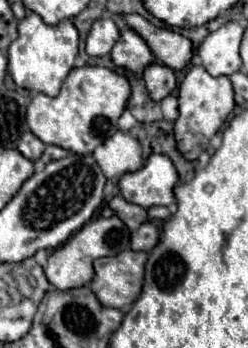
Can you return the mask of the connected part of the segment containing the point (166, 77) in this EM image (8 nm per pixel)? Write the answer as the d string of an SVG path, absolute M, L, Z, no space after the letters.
M153 63L153 67L147 67L143 79L147 85L149 97L157 103L163 101L167 95L171 95L175 91L175 85L177 85L173 71L161 63Z

